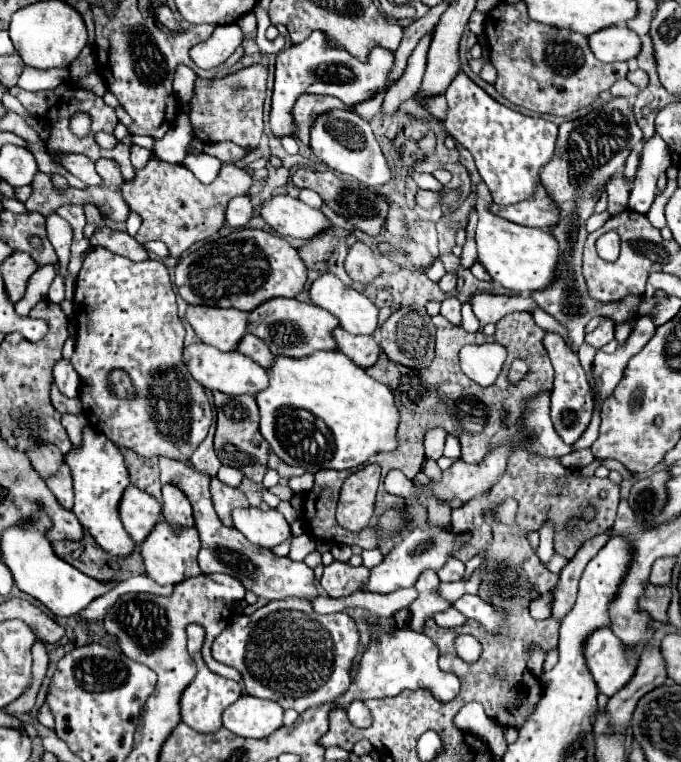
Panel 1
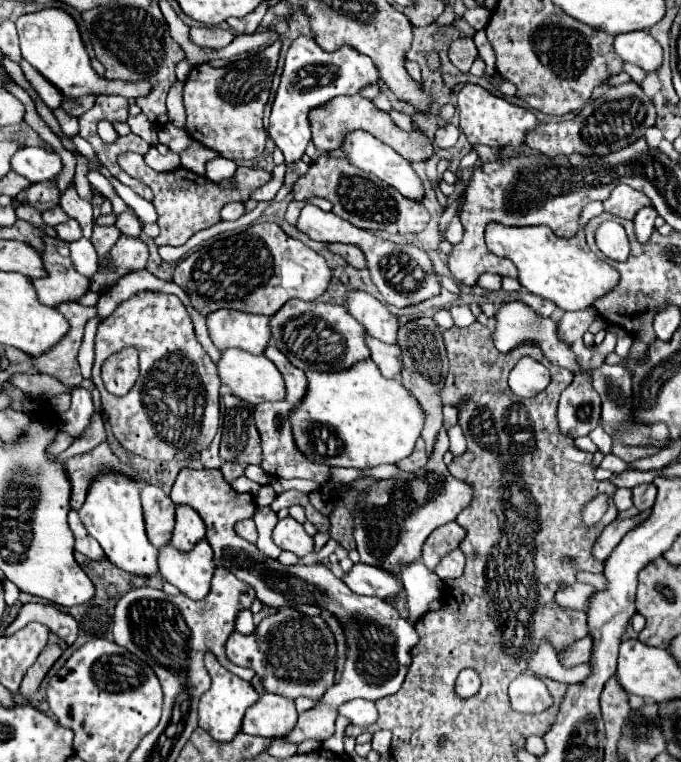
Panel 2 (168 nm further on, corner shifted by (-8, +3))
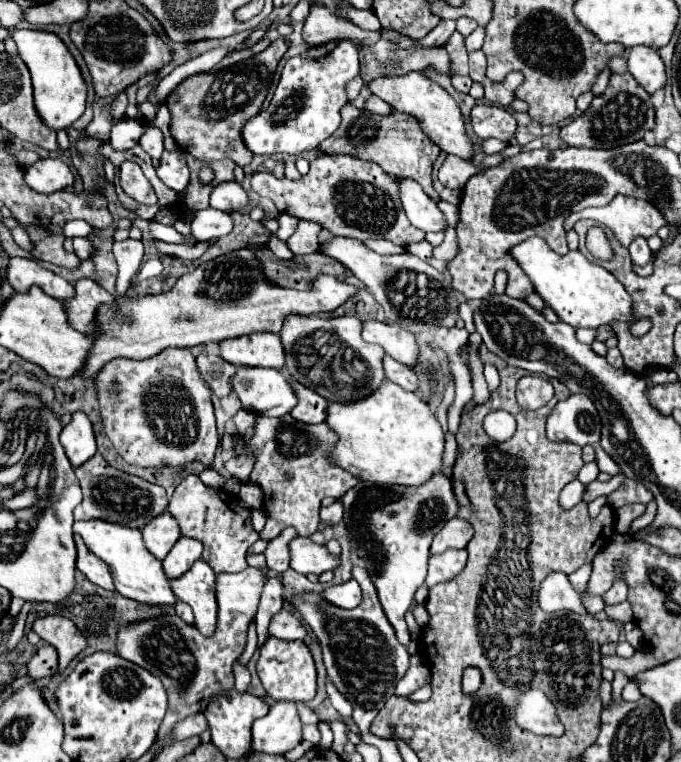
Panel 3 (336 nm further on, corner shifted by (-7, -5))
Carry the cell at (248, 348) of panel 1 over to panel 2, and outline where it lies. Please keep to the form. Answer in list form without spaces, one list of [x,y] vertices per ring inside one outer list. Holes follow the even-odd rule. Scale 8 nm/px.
[[[268,345],[264,355],[278,367],[278,371],[282,373],[282,377],[286,381],[286,401],[296,405],[296,401],[300,401],[300,397],[304,397],[304,389],[306,389],[304,373],[300,369],[296,369],[274,345]]]

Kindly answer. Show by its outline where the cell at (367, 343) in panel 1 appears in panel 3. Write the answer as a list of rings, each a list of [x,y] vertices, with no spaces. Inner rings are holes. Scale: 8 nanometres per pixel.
[[[385,357],[383,365],[385,365],[385,373],[387,373],[389,381],[401,385],[405,391],[417,391],[417,375],[411,367],[407,367],[391,357]]]

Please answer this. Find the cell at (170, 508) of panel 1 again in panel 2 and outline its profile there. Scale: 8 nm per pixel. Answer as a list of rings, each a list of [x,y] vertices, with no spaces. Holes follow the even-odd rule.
[[[176,505],[176,525],[170,543],[180,551],[188,551],[204,537],[204,533],[206,527],[200,515],[196,515],[188,505]]]

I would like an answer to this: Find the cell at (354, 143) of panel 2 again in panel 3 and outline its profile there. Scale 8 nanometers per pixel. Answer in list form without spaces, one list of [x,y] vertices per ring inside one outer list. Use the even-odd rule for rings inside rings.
[[[407,179],[399,181],[403,209],[409,221],[423,231],[443,231],[447,227],[445,215],[439,211],[437,203],[431,201],[419,183]]]

